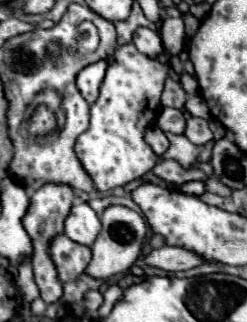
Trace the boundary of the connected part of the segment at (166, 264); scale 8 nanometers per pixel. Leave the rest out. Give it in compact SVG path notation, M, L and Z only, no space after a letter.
M160 247L150 251L144 257L144 263L148 267L158 267L158 269L174 273L174 271L186 271L196 265L202 265L202 259L180 247Z

